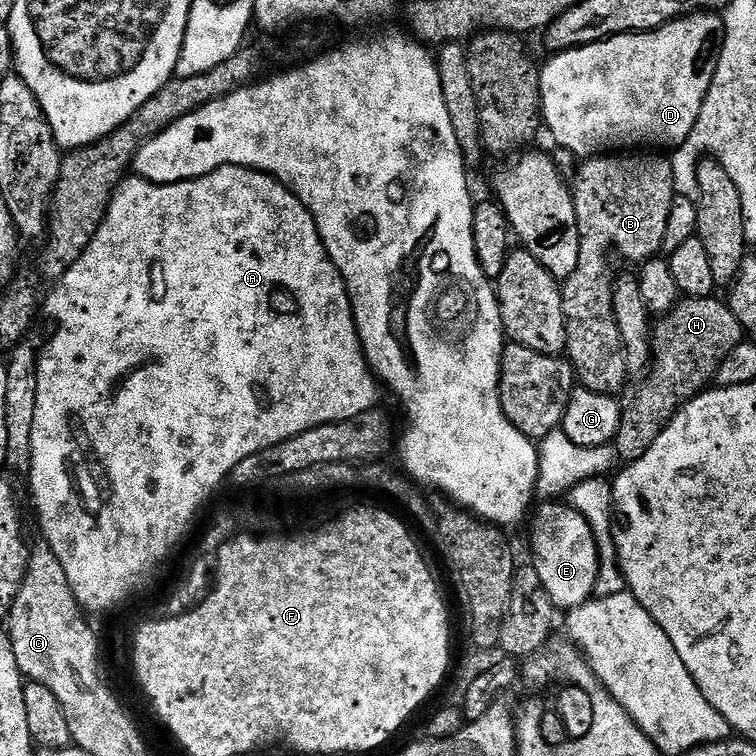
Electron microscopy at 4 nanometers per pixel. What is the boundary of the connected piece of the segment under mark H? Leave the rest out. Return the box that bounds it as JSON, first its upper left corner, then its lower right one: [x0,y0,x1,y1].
[614,296,746,462]

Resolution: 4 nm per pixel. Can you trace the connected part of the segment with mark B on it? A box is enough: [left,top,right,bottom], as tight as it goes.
[562,154,674,396]

